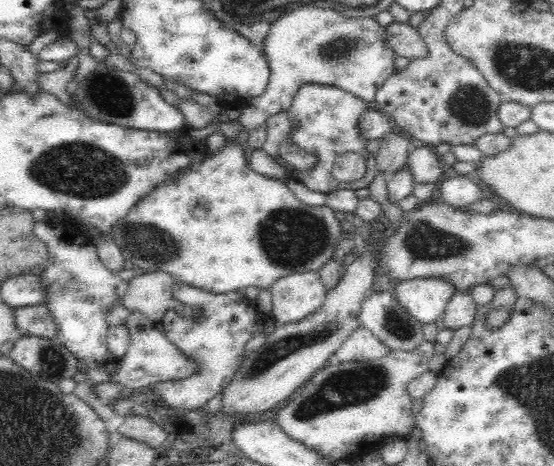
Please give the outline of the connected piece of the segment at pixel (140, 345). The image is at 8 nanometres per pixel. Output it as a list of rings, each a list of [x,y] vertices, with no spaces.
[[[131,312],[125,322],[125,327],[129,329],[129,335],[131,335],[129,353],[120,358],[119,366],[115,368],[115,372],[108,380],[109,384],[123,389],[122,395],[126,392],[136,393],[142,390],[151,390],[151,387],[160,383],[183,381],[199,373],[198,363],[169,342],[146,314]]]

